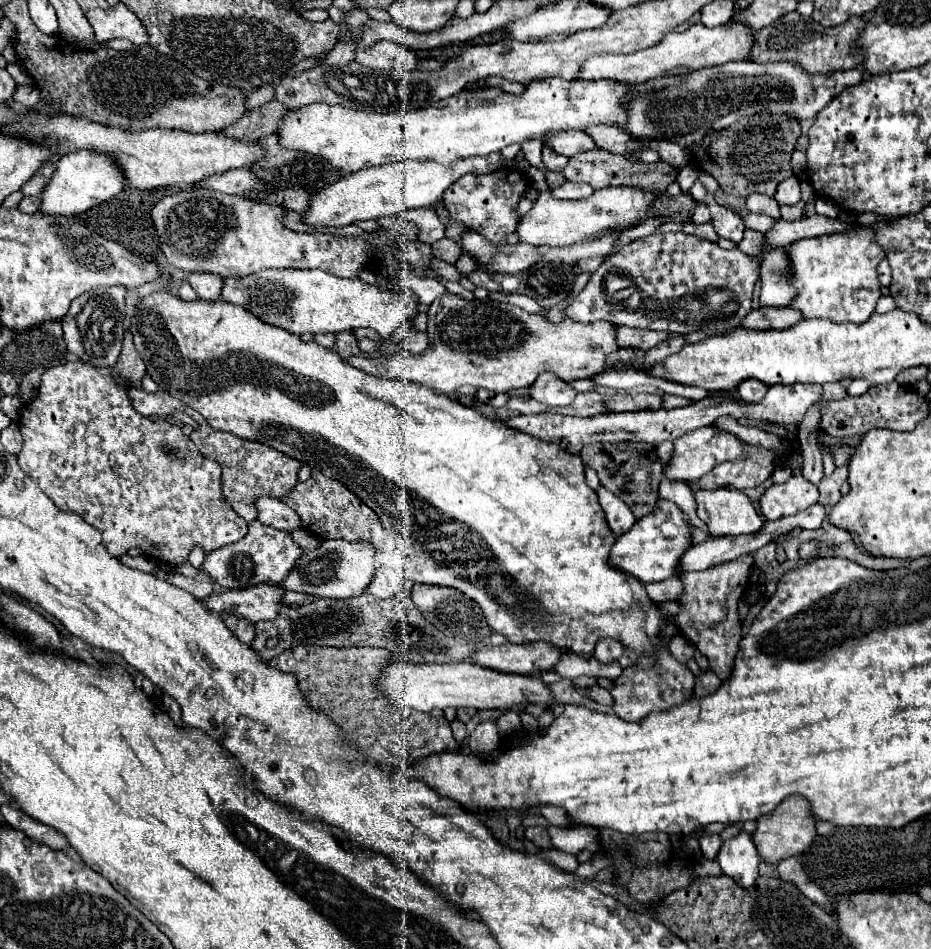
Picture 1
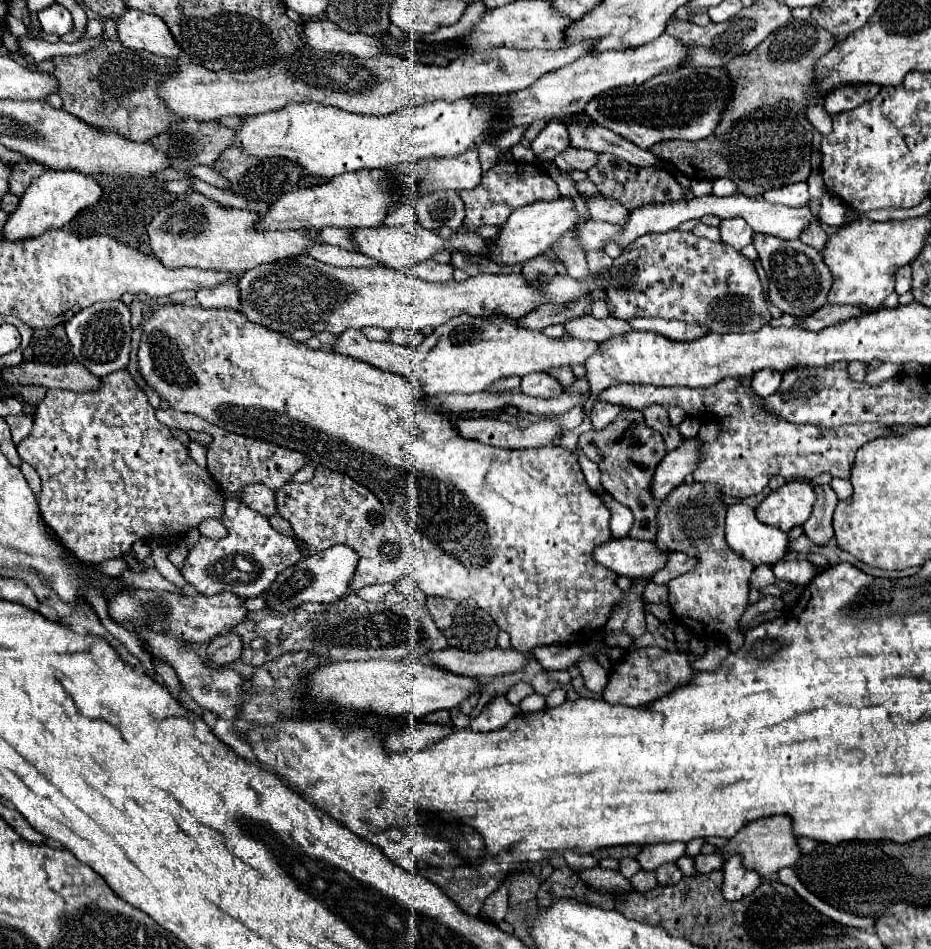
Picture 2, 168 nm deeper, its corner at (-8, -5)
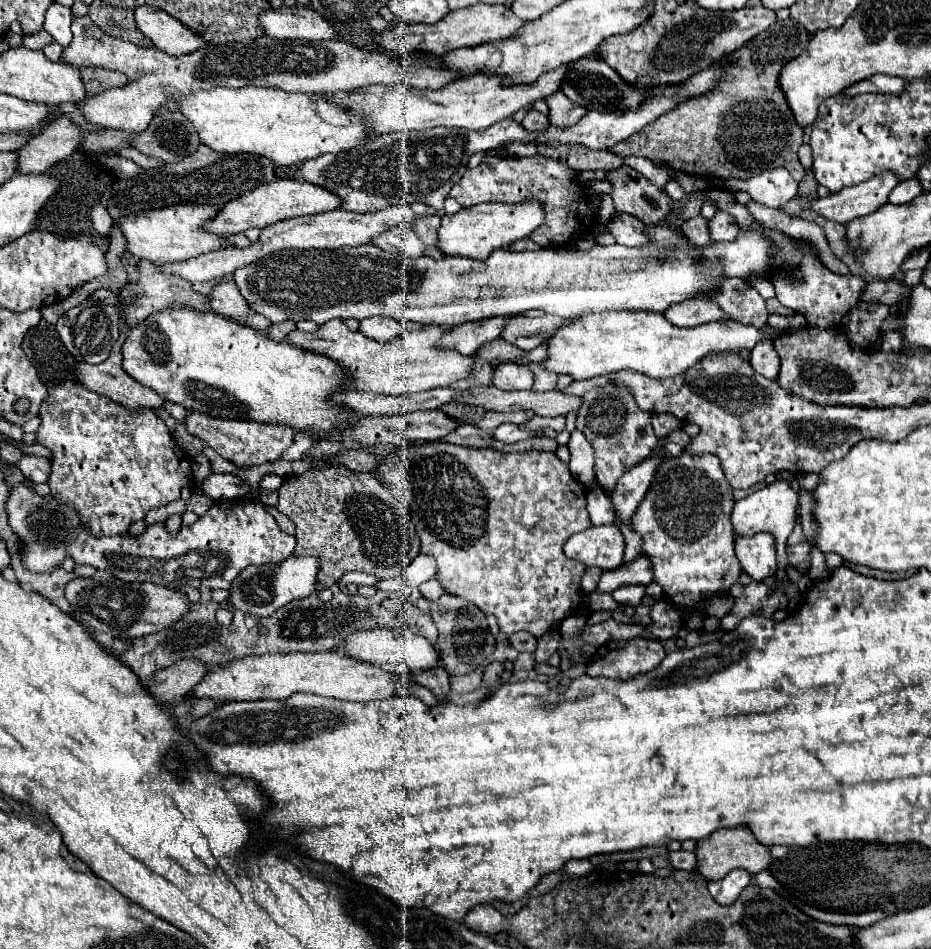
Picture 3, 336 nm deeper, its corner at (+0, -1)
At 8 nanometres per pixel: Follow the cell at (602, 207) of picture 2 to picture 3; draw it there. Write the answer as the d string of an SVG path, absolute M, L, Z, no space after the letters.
M614 215L614 221L610 221L608 231L616 237L616 243L628 245L628 247L640 247L648 243L648 231L646 225L640 223L632 215Z

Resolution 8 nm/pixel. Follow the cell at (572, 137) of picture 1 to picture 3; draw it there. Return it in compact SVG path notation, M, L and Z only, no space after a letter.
M528 109L526 115L524 115L524 119L522 119L522 125L524 125L528 131L540 131L540 129L544 129L544 125L548 125L548 123L550 123L548 117L542 115L542 113L538 113L536 109Z

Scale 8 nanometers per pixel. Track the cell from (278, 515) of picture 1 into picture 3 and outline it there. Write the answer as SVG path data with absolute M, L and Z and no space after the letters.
M210 473L202 481L202 491L214 499L234 499L234 497L246 497L250 493L250 487L242 485L236 475L222 475L222 473Z

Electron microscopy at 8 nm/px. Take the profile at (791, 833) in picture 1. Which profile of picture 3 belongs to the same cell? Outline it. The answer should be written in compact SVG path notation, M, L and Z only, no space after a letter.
M736 827L736 829L720 829L716 833L712 833L706 839L700 839L696 845L696 873L706 879L706 881L716 881L716 879L724 879L732 869L746 869L750 875L756 875L758 871L766 869L770 865L772 857L768 847L760 845L752 833L748 833L748 829L744 827Z

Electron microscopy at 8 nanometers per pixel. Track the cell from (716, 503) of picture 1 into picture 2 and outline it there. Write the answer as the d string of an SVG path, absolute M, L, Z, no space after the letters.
M734 503L726 509L726 543L740 557L754 565L774 565L788 549L784 531L758 521L756 511L746 503Z

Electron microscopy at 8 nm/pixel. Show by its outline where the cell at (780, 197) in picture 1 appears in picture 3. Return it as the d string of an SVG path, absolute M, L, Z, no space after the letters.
M766 169L766 171L758 173L758 175L754 175L754 177L746 179L746 181L734 181L734 183L738 183L738 187L736 187L738 191L750 193L750 197L754 201L758 201L758 203L762 203L766 207L784 207L798 193L798 183L792 179L792 175L786 169Z

